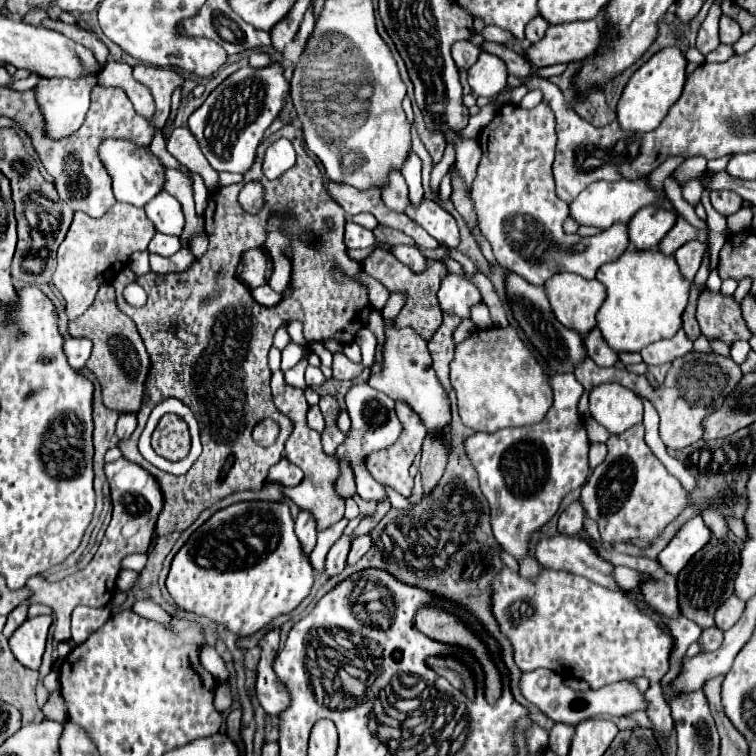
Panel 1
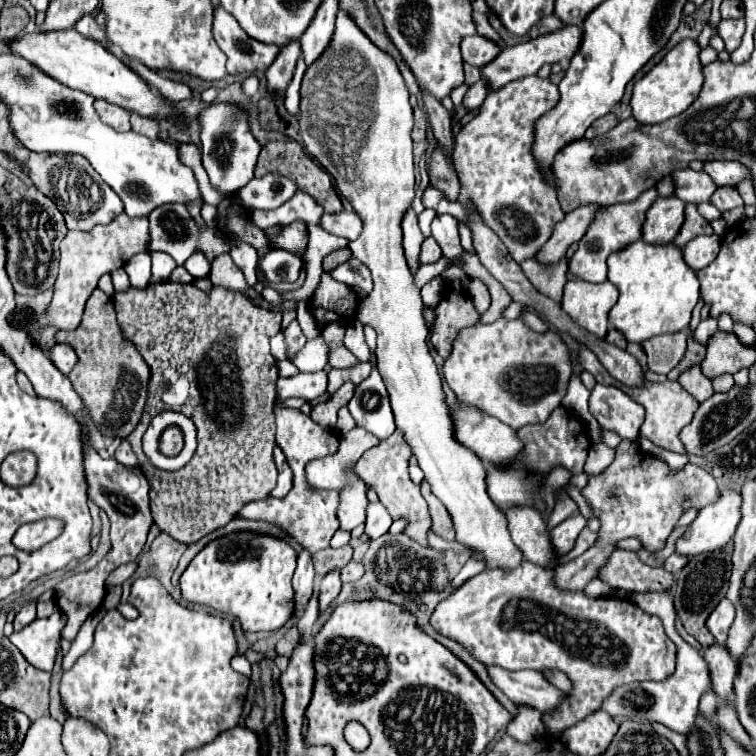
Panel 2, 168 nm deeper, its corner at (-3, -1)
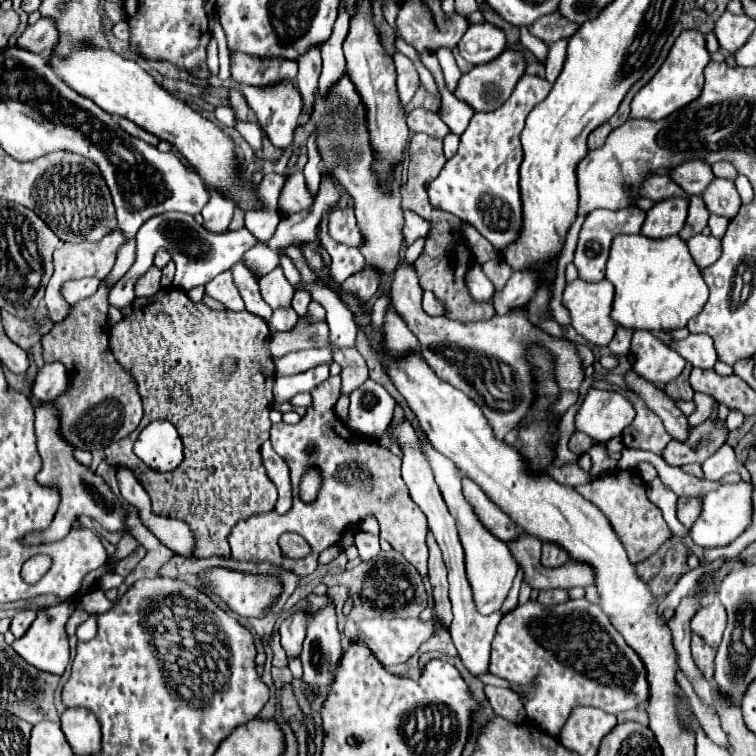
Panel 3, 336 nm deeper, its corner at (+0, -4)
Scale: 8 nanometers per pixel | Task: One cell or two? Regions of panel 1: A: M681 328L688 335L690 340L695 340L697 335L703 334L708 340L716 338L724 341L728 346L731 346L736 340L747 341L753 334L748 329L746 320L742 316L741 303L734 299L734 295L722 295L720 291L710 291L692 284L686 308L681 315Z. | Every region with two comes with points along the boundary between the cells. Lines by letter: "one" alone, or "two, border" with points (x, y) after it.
A: two, border (701, 290), (696, 302), (694, 315), (701, 333)

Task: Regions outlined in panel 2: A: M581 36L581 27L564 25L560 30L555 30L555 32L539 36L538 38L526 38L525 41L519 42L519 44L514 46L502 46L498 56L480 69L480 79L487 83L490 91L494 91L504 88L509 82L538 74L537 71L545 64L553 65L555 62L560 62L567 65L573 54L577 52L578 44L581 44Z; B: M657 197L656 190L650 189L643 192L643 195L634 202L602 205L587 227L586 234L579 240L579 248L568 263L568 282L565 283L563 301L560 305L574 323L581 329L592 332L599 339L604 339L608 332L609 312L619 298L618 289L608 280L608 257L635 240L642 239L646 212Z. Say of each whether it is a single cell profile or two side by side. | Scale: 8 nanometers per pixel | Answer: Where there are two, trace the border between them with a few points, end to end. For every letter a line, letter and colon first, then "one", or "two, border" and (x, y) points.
A: one
B: two, border (568, 280), (582, 279), (592, 282), (607, 280)

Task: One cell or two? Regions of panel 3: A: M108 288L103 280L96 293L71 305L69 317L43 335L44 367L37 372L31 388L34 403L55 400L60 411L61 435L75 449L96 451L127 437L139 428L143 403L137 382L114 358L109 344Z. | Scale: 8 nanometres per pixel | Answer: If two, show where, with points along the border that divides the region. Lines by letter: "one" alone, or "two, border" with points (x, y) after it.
A: two, border (45, 362), (60, 361), (68, 375), (65, 390), (55, 400)

